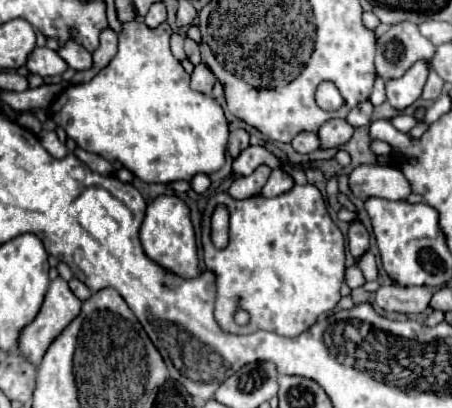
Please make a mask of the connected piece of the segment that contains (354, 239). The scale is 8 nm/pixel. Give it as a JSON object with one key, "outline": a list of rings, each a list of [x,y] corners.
{"outline":[[[353,221],[349,227],[349,249],[355,261],[359,261],[369,251],[369,233],[361,221]]]}

